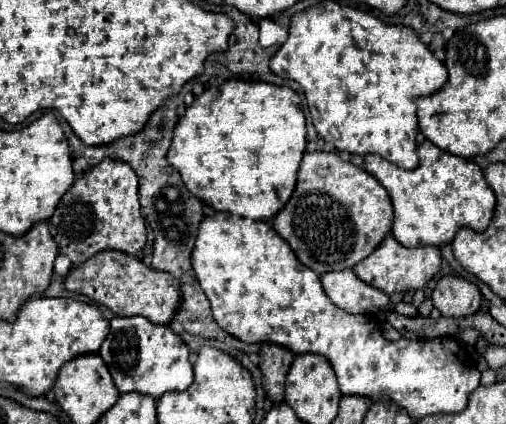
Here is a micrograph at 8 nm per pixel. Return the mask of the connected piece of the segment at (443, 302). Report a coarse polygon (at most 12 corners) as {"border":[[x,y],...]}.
{"border":[[443,276],[433,304],[447,318],[481,308],[481,292],[469,280]]}

